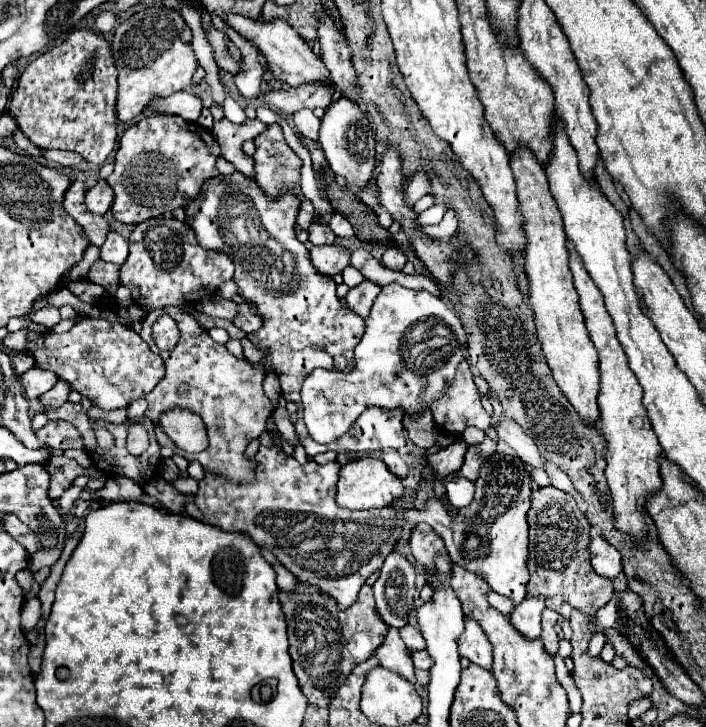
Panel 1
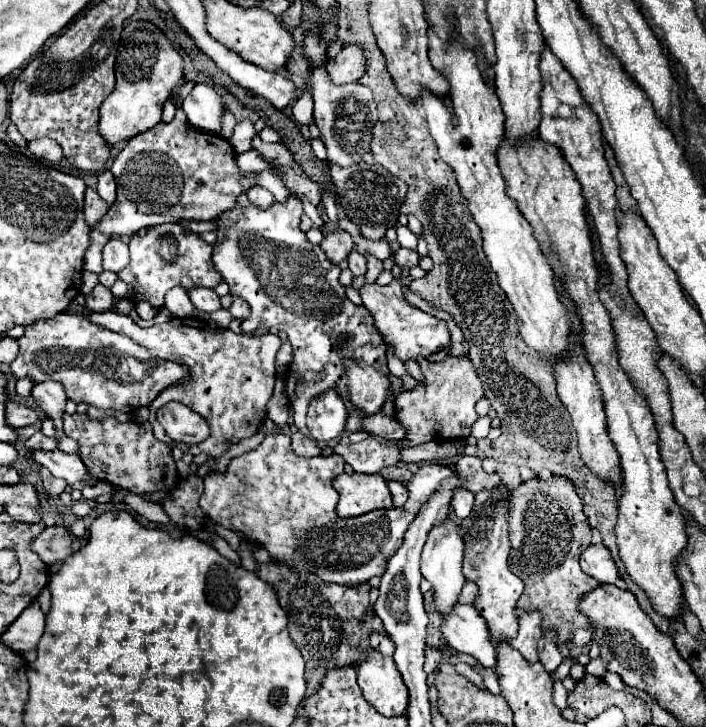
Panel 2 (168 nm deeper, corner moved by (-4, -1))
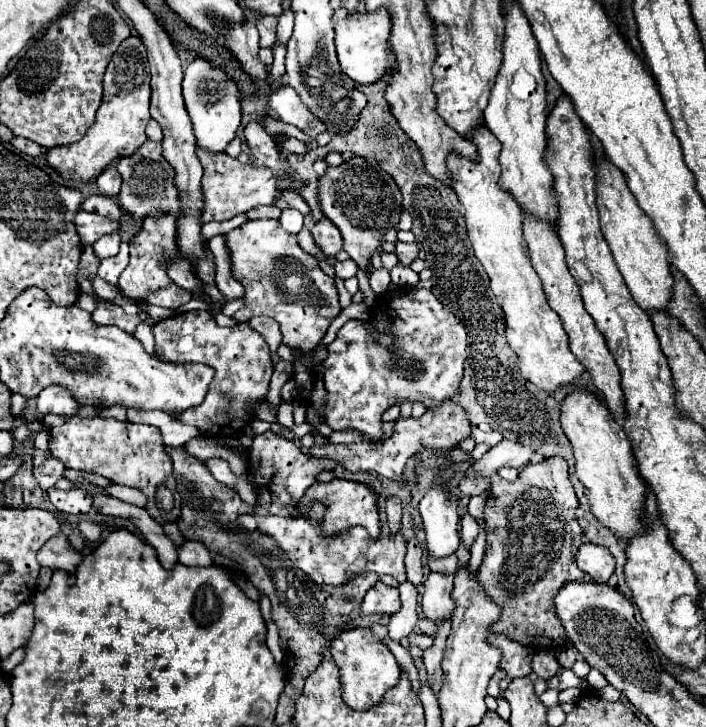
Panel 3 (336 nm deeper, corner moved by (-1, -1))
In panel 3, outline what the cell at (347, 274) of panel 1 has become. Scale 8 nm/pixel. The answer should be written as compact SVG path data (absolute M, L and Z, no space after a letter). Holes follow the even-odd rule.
M386 268L374 270L368 278L371 289L378 296L385 294L391 283L390 271Z

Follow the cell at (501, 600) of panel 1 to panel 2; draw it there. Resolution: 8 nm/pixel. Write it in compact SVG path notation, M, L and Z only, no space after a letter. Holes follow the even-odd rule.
M466 581L464 584L464 588L459 596L458 603L459 604L469 604L474 605L474 602L478 596L478 587L474 582Z

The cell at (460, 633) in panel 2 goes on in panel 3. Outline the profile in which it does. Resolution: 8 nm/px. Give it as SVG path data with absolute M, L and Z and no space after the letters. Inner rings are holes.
M429 572L423 588L421 610L429 620L443 620L443 616L451 616L455 610L455 602L451 598L455 574L437 574Z

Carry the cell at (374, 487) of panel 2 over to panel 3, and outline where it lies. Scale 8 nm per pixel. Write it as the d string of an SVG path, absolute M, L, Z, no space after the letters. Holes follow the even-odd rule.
M331 480L327 484L313 484L305 492L305 502L301 502L301 510L309 510L309 502L321 502L325 504L325 514L321 522L321 536L341 536L345 534L351 526L363 526L367 528L369 536L373 540L379 538L379 514L377 514L377 496L371 488L359 482L349 482L349 480Z

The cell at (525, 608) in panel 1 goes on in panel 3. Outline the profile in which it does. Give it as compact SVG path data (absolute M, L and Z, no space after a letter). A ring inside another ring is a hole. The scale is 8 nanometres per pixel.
M489 634L487 642L491 646L497 646L501 650L501 670L507 674L505 680L499 682L499 688L505 692L509 686L509 680L519 676L531 674L531 650L525 650L525 646L501 636L501 634Z

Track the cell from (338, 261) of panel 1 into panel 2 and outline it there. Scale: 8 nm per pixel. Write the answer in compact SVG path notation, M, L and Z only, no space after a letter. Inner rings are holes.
M334 230L334 232L328 232L320 244L320 248L324 250L326 258L332 262L332 264L340 264L342 260L348 258L348 254L352 252L354 248L354 242L350 238L348 232L344 230Z

